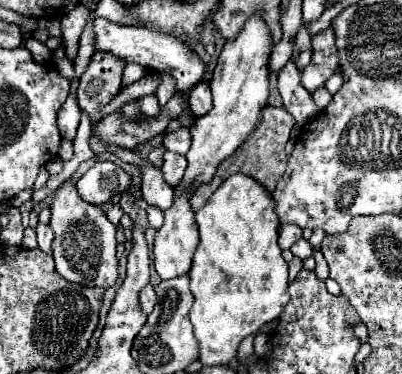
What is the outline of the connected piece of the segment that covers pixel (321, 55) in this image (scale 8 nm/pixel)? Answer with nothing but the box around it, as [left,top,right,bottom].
[302,30,338,92]

